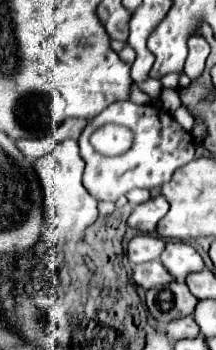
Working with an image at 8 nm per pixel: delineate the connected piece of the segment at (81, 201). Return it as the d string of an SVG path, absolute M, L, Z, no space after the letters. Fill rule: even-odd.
M72 139L58 143L52 153L34 163L34 169L44 189L44 205L46 205L44 241L48 243L48 247L54 247L58 241L82 241L84 229L88 229L92 221L96 221L98 211L96 211L96 201L92 201L92 197L88 197L88 191L82 187L84 161L78 153L78 143ZM56 231L68 231L70 235L54 235Z

